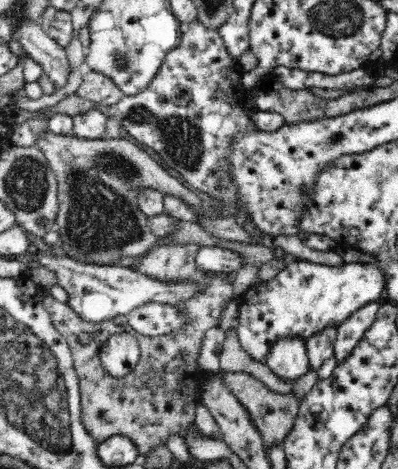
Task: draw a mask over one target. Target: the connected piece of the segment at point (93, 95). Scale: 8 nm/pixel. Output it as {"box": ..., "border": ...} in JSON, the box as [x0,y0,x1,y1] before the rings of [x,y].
{"box":[76,71,124,106],"border":[[[84,71],[83,83],[76,95],[104,106],[118,104],[124,98],[109,78],[91,71]]]}

